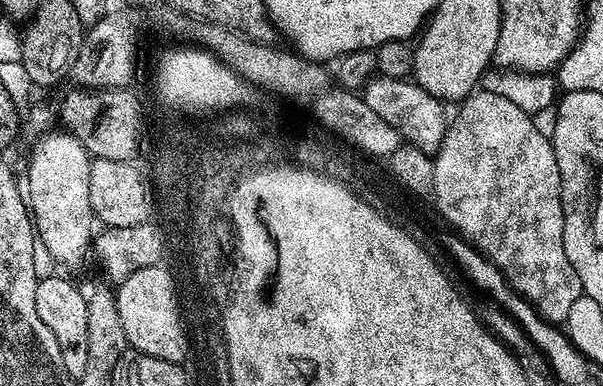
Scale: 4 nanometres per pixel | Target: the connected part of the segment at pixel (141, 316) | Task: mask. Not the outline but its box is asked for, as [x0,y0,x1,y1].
[114,265,184,364]

